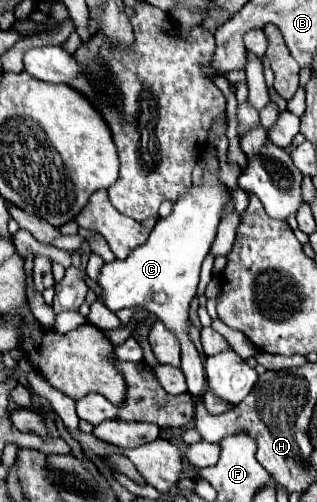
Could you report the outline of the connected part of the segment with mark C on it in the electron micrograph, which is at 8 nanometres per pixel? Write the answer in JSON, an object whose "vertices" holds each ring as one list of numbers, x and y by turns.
{"vertices":[[217,172,207,174,201,186,193,186,189,194,181,196,181,200,173,204,171,216,161,218,155,224,143,246,137,246,125,260,105,262,97,280,101,288,99,300,103,300,111,312,129,306,143,306,177,336,181,342,181,370,187,378,189,394,193,396,201,396,205,390,205,368,201,356,189,340,189,304,199,284,201,264,209,254,209,246,221,222,225,202,221,186,223,182,219,182]]}

